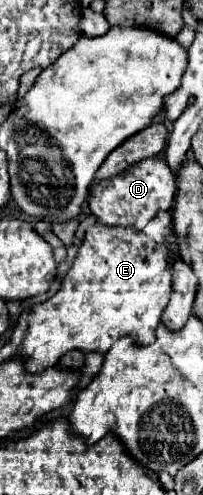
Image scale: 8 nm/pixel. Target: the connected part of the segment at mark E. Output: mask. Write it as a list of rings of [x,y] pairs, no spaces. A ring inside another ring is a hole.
[[[159,212],[143,230],[91,226],[57,294],[31,310],[33,318],[17,352],[27,356],[27,370],[41,372],[55,366],[73,348],[105,354],[111,340],[125,334],[133,334],[139,344],[151,344],[173,292],[171,274],[177,258],[177,234],[169,212]]]

